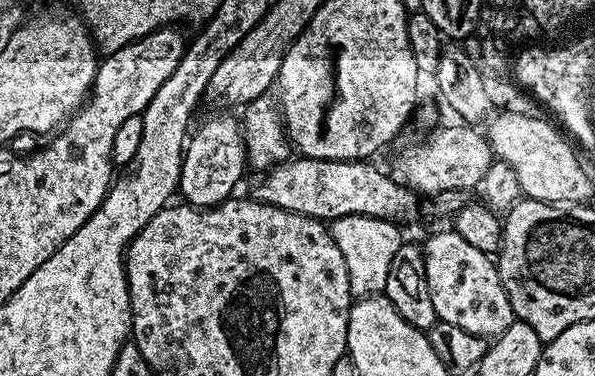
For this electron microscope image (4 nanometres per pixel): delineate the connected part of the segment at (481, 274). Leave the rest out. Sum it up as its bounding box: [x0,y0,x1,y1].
[422,228,516,340]

